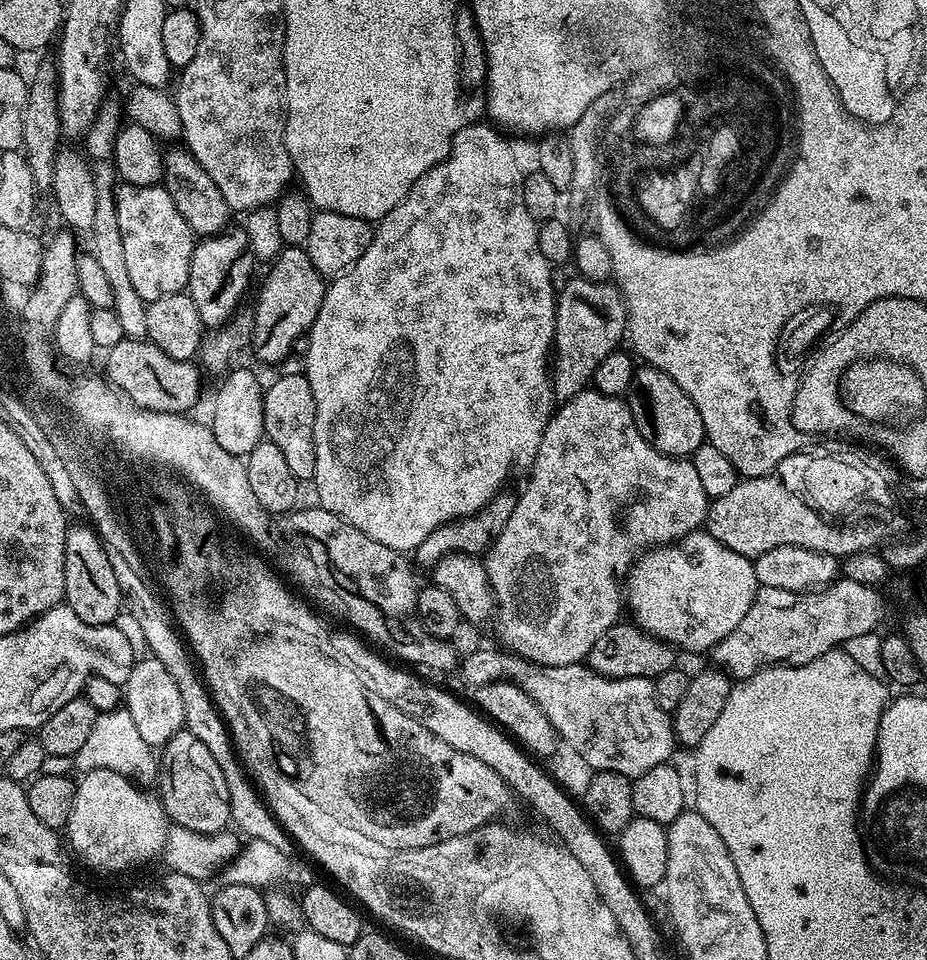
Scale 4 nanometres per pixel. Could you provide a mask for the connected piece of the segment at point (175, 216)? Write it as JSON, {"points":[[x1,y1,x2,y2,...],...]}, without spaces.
{"points":[[121,183,116,190,116,213,126,271,134,290,145,302,183,293,188,286,194,233,186,226,186,218,178,214,178,206,174,206,174,198,170,198,167,188]]}

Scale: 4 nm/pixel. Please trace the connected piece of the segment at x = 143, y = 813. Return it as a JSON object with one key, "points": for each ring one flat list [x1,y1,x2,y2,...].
{"points":[[105,768,79,777,74,810,70,810,66,829,66,844,71,855,90,871,116,876,131,868,140,868,163,853,170,827,168,815,159,795,152,793,151,796,140,788,143,787,127,776]]}

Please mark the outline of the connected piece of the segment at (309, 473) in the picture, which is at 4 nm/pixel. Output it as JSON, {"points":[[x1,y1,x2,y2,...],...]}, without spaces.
{"points":[[280,374,277,380,264,390,264,434,278,451,286,457,294,478,301,482,312,482,316,479,314,462,316,447,314,446,314,390,310,390,310,382,304,375]]}

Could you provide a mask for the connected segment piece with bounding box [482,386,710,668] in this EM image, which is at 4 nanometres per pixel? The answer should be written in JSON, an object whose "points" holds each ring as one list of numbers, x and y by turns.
{"points":[[591,386,583,392,574,393,568,401,561,403,553,411,527,476,528,485,522,490,519,489,514,514,510,514,510,522,502,526,502,534,498,534,498,538,488,547,482,560,492,591,496,594,494,625,496,624,496,632,504,643,501,645,509,652,531,660,533,664,544,664,548,668,579,664,587,661,594,642,598,642,598,638,602,638,602,634,606,634,606,630,610,630,610,626,621,619,622,574,627,573,648,549,674,544,682,537,697,531,708,519,710,498,706,490,702,490,702,481,699,480,691,459,667,456,654,450,654,446,650,446,650,442,642,438,632,417,631,407,621,397,607,396]]}

